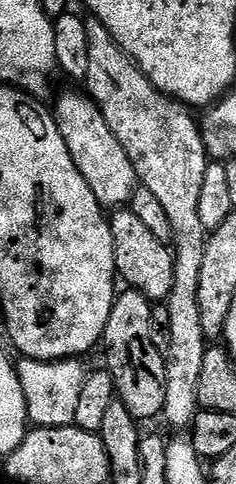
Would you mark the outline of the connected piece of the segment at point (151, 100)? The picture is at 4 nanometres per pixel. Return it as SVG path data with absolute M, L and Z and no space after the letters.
M86 19L85 25L87 43L91 45L91 58L87 61L87 74L83 81L87 94L99 106L103 118L107 118L111 134L119 138L119 146L127 150L127 158L131 158L140 187L155 194L171 221L175 282L171 282L171 294L167 301L171 346L164 352L167 398L163 416L169 419L173 428L181 428L184 424L186 427L192 425L199 411L199 370L203 370L207 347L203 326L199 323L199 270L203 267L207 239L203 221L199 219L199 190L203 186L207 163L205 143L195 116L193 120L194 113L180 100L160 92L145 77L140 66L113 41L113 35L100 20Z

